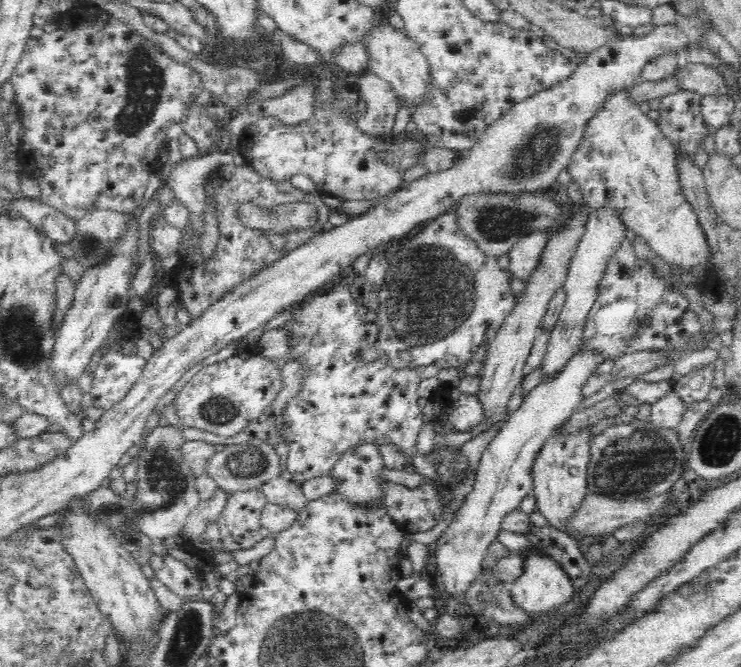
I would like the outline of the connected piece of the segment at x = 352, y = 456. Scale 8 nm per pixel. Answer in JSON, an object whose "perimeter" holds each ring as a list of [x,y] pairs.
{"perimeter":[[[362,444],[356,448],[350,448],[340,456],[331,472],[335,480],[334,494],[340,495],[344,501],[354,505],[362,505],[366,509],[373,509],[382,505],[384,500],[384,486],[389,482],[382,479],[382,470],[386,470],[384,459],[380,455],[380,450],[374,444]]]}

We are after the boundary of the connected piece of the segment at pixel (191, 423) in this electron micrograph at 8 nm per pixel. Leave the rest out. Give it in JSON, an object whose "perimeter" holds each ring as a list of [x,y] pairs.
{"perimeter":[[[255,349],[240,351],[224,361],[202,367],[180,388],[174,406],[182,426],[231,438],[270,408],[282,386],[283,376],[278,364]]]}

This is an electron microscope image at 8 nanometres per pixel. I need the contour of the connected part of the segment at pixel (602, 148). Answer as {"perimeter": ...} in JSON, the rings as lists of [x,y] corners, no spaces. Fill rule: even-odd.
{"perimeter":[[[626,89],[614,91],[611,96],[596,116],[588,121],[584,136],[567,166],[571,180],[580,184],[583,200],[590,209],[612,208],[622,219],[624,226],[634,230],[637,236],[644,237],[654,255],[662,259],[663,267],[676,264],[688,272],[703,268],[695,287],[703,298],[717,283],[718,277],[711,261],[712,252],[707,234],[682,192],[677,167],[678,151],[671,140],[662,134],[657,121],[650,119],[647,113],[640,110],[639,104],[626,97]]]}

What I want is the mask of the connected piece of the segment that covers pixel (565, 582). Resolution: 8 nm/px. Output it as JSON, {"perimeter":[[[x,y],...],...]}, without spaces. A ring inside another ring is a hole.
{"perimeter":[[[532,552],[524,558],[524,572],[520,578],[509,584],[509,593],[514,605],[528,614],[544,614],[548,610],[562,608],[566,602],[570,602],[574,594],[574,585],[554,560],[548,556]]]}

